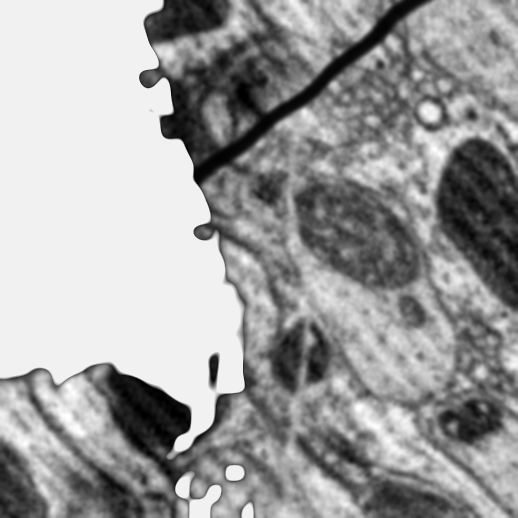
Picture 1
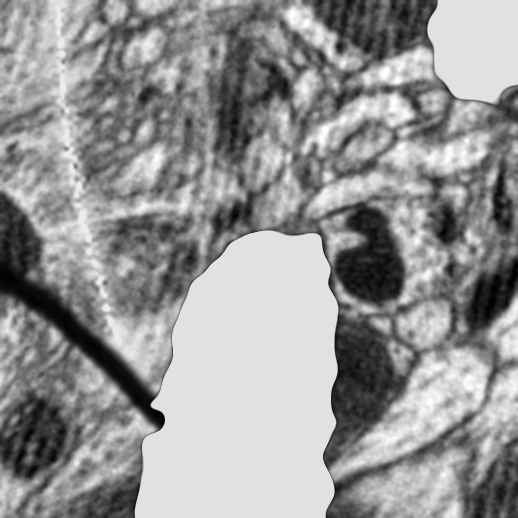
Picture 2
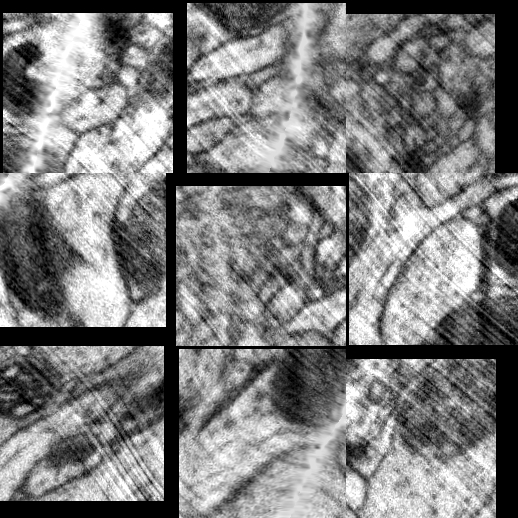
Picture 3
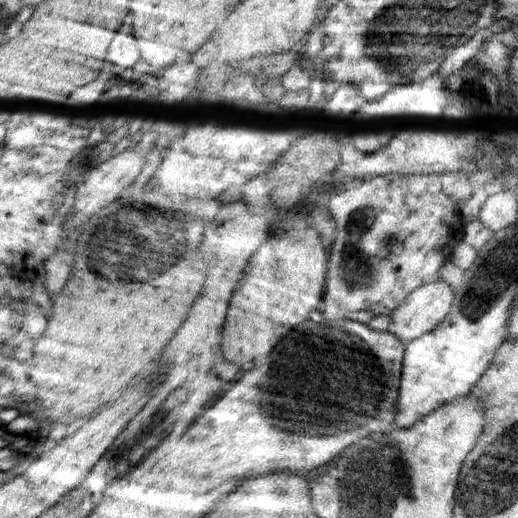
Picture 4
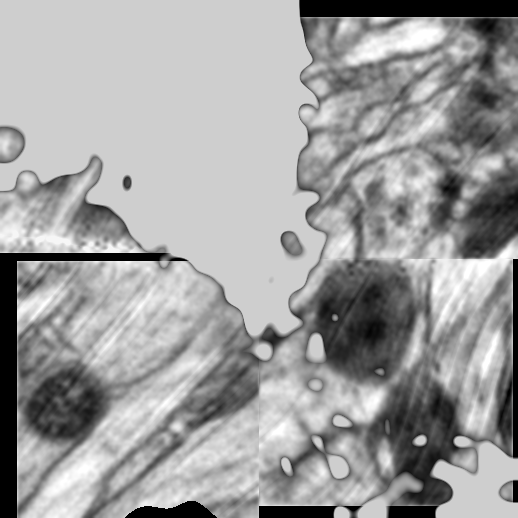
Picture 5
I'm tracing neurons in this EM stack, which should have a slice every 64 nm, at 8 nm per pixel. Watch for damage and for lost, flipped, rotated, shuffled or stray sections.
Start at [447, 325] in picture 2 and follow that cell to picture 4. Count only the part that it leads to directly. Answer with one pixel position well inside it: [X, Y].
[428, 309]

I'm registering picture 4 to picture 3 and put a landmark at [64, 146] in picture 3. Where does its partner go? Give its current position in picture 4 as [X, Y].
[396, 363]

